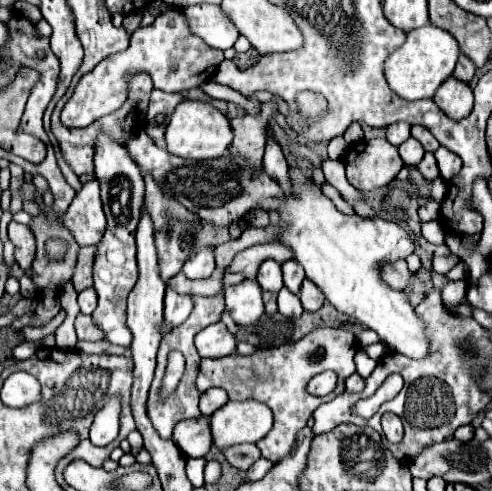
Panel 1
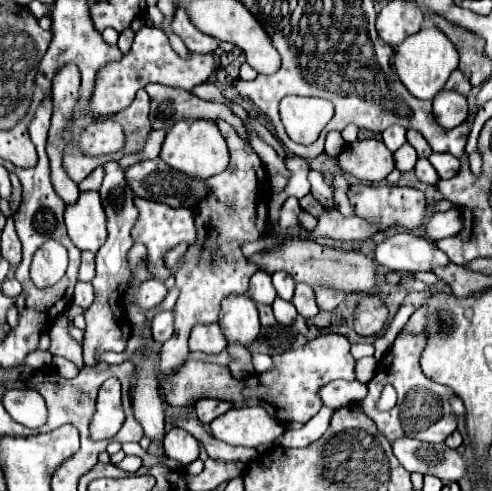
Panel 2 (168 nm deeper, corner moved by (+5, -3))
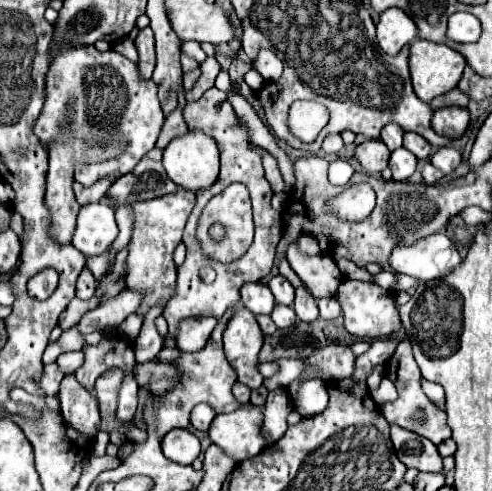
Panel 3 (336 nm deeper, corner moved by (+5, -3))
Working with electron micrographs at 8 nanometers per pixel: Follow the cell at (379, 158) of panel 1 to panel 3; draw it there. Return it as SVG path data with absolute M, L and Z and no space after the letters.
M371 139L355 147L355 159L361 163L363 171L371 175L379 175L389 167L389 155L391 151L379 139Z

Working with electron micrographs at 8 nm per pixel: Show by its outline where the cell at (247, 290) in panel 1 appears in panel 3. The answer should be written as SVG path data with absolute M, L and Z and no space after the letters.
M237 307L223 331L225 357L237 371L241 383L251 389L259 389L263 375L257 371L257 355L263 345L263 331L255 315L243 307Z

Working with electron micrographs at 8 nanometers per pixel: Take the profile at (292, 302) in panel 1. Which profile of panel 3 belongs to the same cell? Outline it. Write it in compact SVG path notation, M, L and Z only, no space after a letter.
M277 303L275 309L273 309L273 313L271 313L271 319L275 321L275 325L279 329L285 329L285 327L291 327L297 321L297 315L295 315L295 311L291 307Z

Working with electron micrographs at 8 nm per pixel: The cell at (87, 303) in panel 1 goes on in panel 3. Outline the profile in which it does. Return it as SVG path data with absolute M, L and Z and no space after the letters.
M83 269L77 279L77 297L79 299L91 299L95 295L95 279L89 269Z

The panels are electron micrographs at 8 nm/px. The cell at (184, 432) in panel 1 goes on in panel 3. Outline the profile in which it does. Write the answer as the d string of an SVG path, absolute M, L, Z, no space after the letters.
M171 429L163 437L161 445L163 445L165 457L179 465L191 465L201 451L199 439L187 429Z

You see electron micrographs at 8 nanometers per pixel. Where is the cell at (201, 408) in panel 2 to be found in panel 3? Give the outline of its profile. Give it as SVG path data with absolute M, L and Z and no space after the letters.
M199 403L195 405L195 409L191 411L191 425L199 431L207 431L211 421L215 417L215 409L211 409L207 403Z

